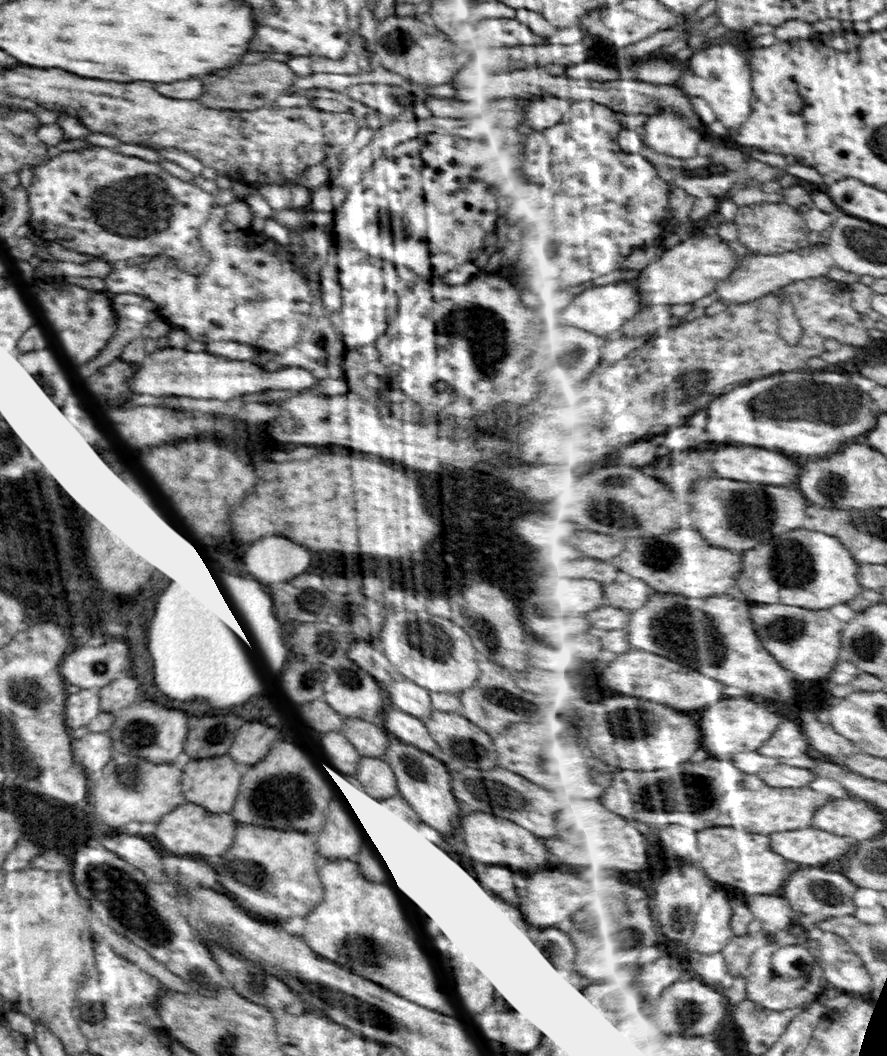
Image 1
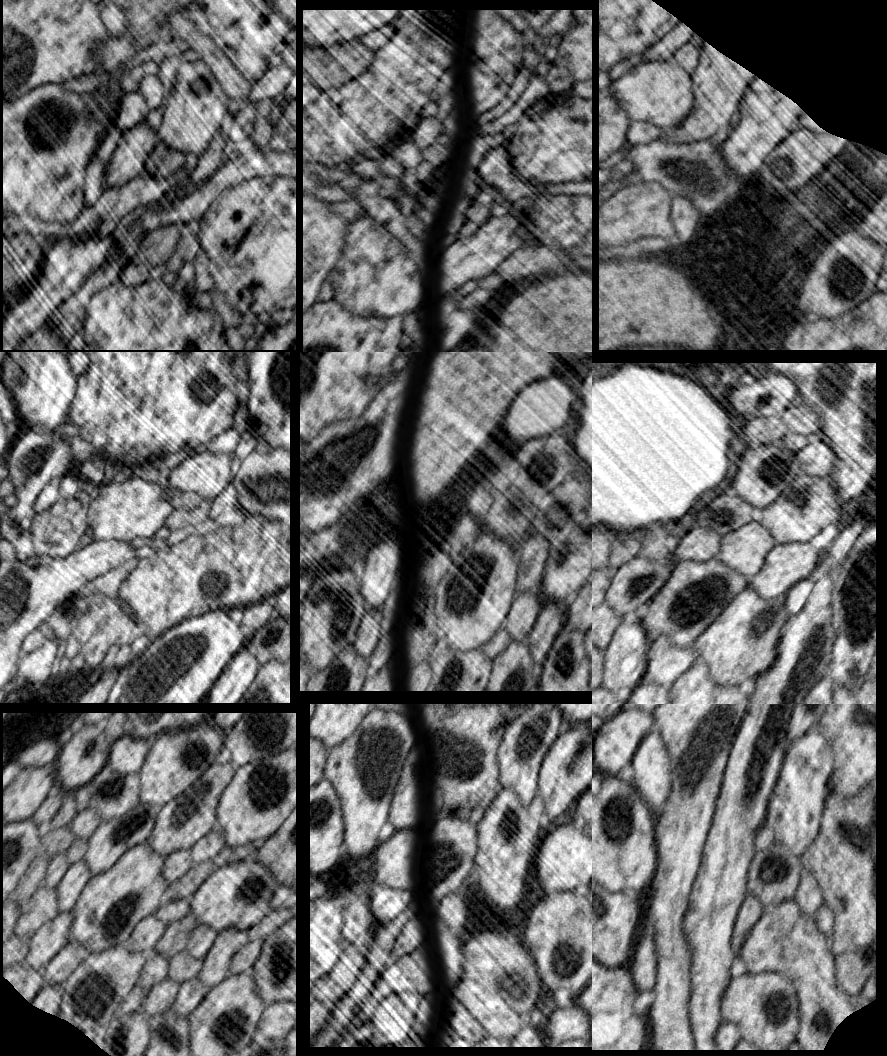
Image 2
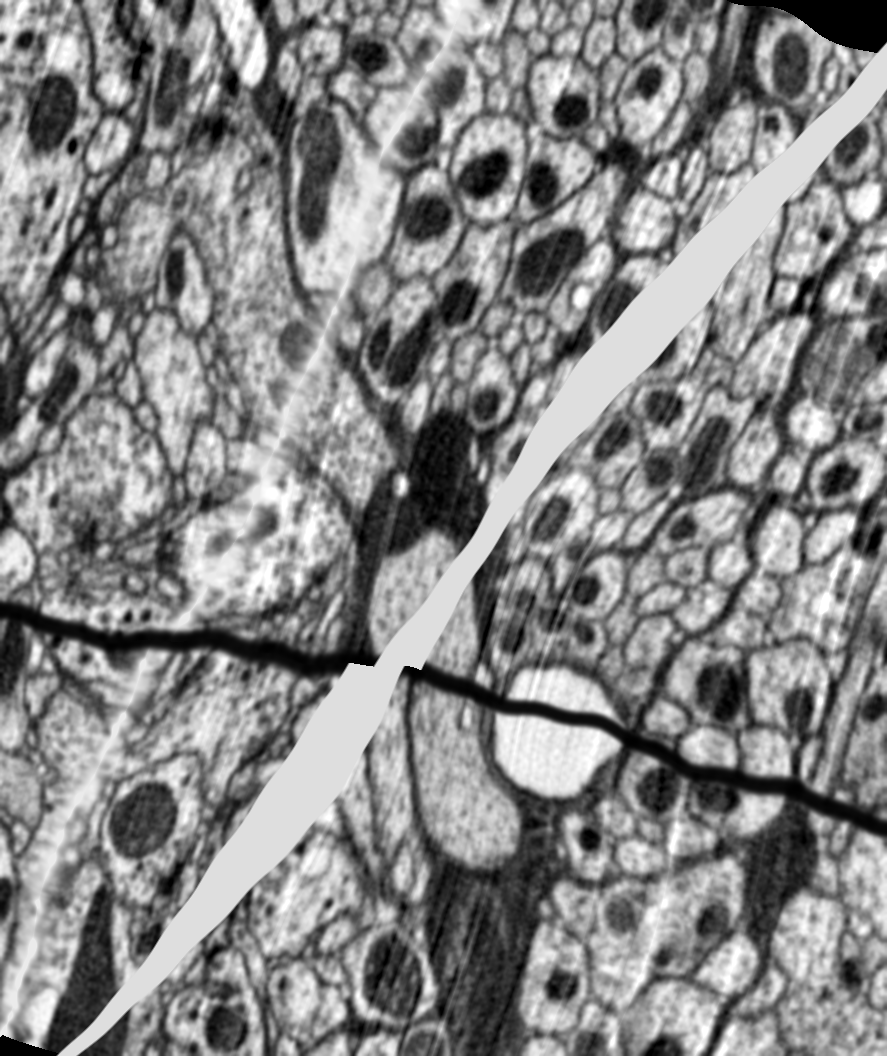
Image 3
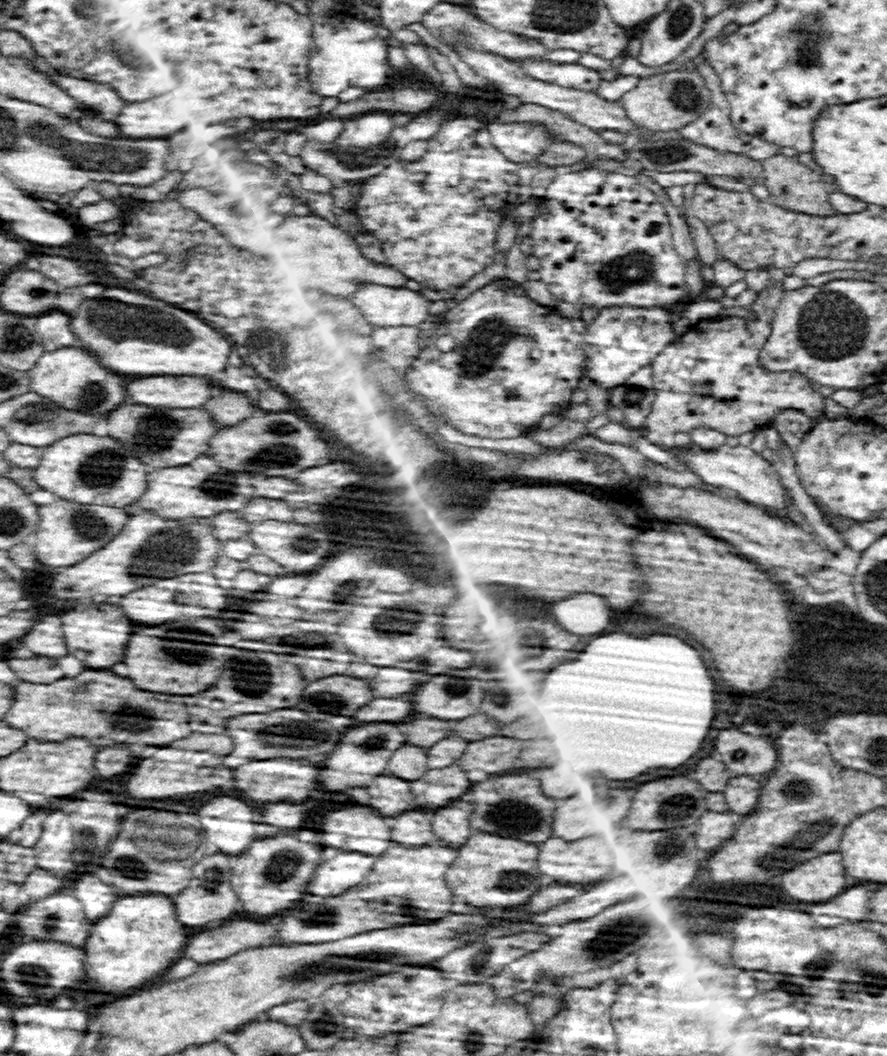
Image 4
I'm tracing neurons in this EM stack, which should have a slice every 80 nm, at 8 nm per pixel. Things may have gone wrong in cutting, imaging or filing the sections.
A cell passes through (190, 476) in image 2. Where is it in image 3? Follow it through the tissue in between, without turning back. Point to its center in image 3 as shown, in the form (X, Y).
(205, 471)

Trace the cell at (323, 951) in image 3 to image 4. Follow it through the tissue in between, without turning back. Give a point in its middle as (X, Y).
(859, 535)

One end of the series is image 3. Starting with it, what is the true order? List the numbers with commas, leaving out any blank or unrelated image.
3, 4, 1, 2

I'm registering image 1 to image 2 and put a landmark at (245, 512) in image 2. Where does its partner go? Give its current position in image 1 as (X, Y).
(602, 361)

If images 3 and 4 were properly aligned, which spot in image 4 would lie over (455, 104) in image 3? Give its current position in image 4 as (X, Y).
(36, 423)

